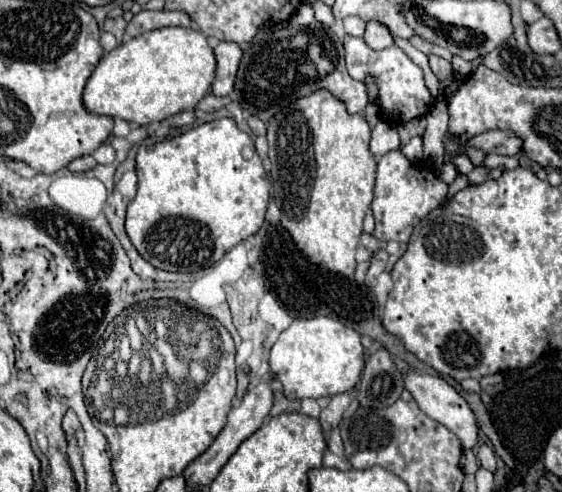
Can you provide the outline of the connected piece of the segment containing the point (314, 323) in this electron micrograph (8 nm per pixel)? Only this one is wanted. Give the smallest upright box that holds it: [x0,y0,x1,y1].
[269,317,365,399]

